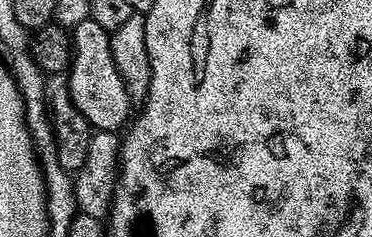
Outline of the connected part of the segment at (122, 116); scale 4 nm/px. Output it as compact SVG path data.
M92 19L80 22L72 30L72 59L68 75L71 101L76 111L90 124L91 129L99 132L118 132L127 127L131 119L132 105L128 90L112 58L110 33Z

